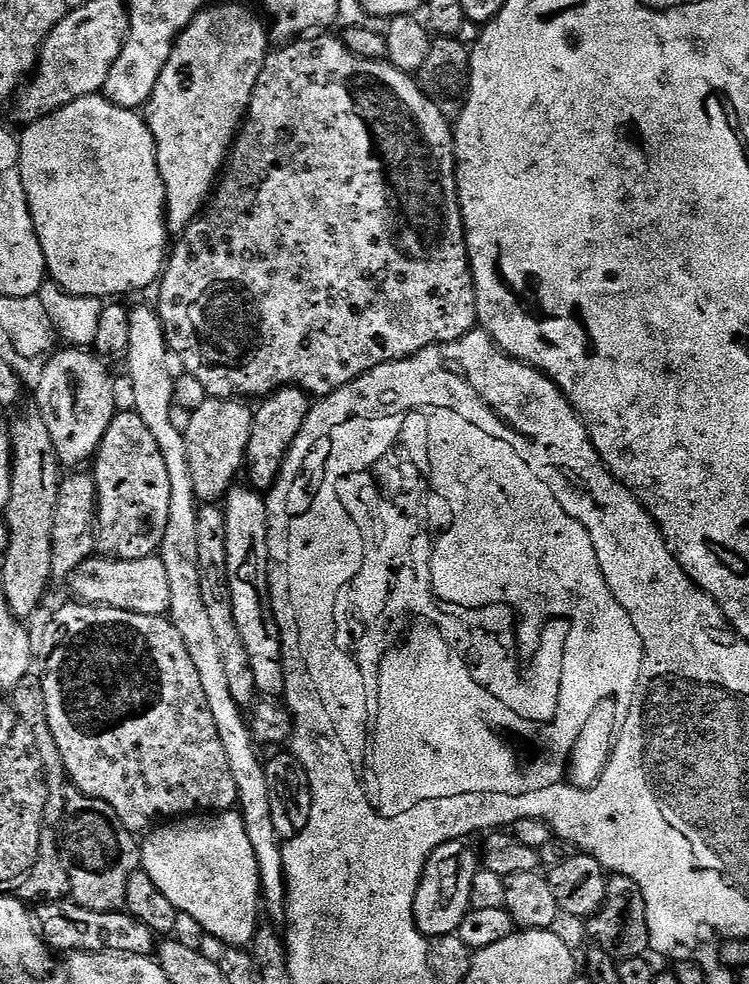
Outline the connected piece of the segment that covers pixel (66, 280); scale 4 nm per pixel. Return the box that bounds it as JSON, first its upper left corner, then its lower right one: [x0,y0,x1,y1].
[18,94,170,298]

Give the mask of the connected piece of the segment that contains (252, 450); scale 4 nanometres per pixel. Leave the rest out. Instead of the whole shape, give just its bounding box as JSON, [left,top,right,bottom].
[247,388,310,490]

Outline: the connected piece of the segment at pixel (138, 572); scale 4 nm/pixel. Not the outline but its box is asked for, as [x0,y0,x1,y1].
[71,555,173,616]

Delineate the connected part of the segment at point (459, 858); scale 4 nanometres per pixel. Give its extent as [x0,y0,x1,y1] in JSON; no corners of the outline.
[415,844,480,940]

